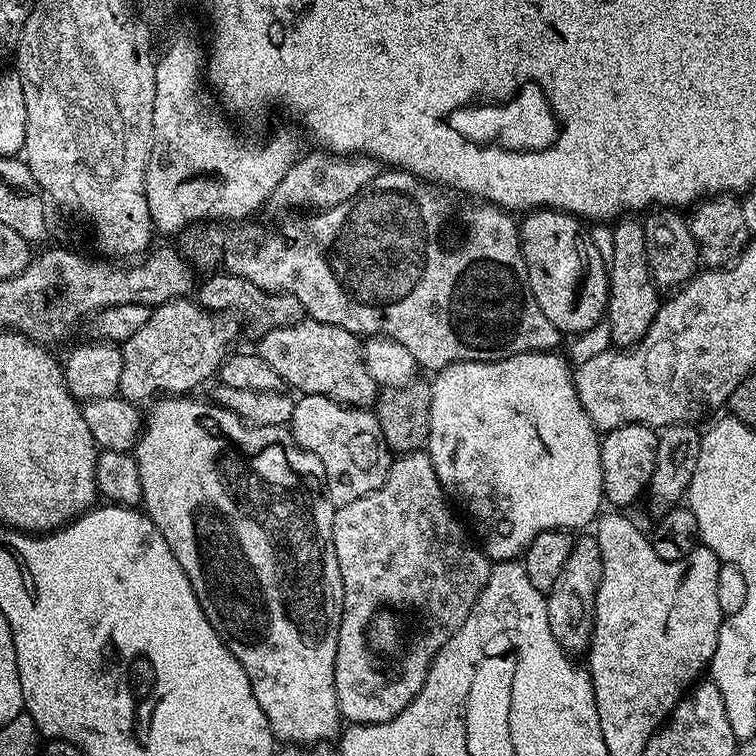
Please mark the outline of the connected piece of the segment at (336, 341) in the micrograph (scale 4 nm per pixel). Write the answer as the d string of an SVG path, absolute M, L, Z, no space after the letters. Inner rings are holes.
M305 318L300 324L284 328L284 356L300 358L298 370L308 370L307 395L325 396L354 408L368 408L375 405L378 400L378 395L376 396L378 385L365 364L363 351L357 346L355 348L356 340L358 340L357 333L347 332L338 326L328 324L328 330L334 332L334 338L328 338L326 325L326 322L320 322L320 336L316 330L316 338L308 338L308 346L306 346L308 356L304 356L304 346L302 346L304 340L298 340L298 332L306 334L306 328L310 326L310 318ZM288 329L290 336L288 336Z

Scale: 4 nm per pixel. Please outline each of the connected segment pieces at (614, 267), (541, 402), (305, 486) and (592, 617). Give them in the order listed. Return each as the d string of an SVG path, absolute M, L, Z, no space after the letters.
M624 218L616 226L617 228L612 232L612 256L610 252L608 264L606 323L611 343L617 349L628 350L650 330L656 311L660 309L662 298L648 270L643 223L636 218Z
M555 351L527 352L505 360L458 362L451 364L448 368L439 369L435 373L436 381L431 381L430 384L432 401L430 402L430 430L426 445L428 457L430 462L434 462L434 474L440 485L444 487L445 493L453 501L461 500L465 510L476 519L477 526L484 531L482 551L492 562L516 560L523 557L524 551L530 546L530 542L534 542L534 538L538 534L555 528L576 530L579 524L591 525L602 511L604 491L601 486L601 437L598 435L598 429L592 425L576 398L576 388L572 385L569 365L563 360L564 365L556 355Z
M172 398L156 412L152 425L147 425L135 449L136 465L142 478L143 511L152 519L154 526L166 538L174 558L178 558L178 566L190 578L190 586L212 624L212 629L220 635L221 640L238 658L242 670L250 678L250 686L254 690L254 698L258 698L258 706L262 706L262 714L266 714L266 722L270 722L270 730L277 741L288 746L307 746L320 744L323 740L335 741L341 735L342 717L340 700L336 696L334 682L334 662L338 650L338 630L344 609L344 587L338 570L338 558L334 550L332 537L332 517L334 505L328 499L324 486L324 467L314 454L310 454L296 444L287 427L254 426L240 421L228 408L221 408L215 402L202 404L192 398Z
M577 535L572 541L570 558L558 578L558 582L547 593L550 634L569 654L587 653L592 645L592 632L596 628L596 595L602 582L602 555L595 535Z

